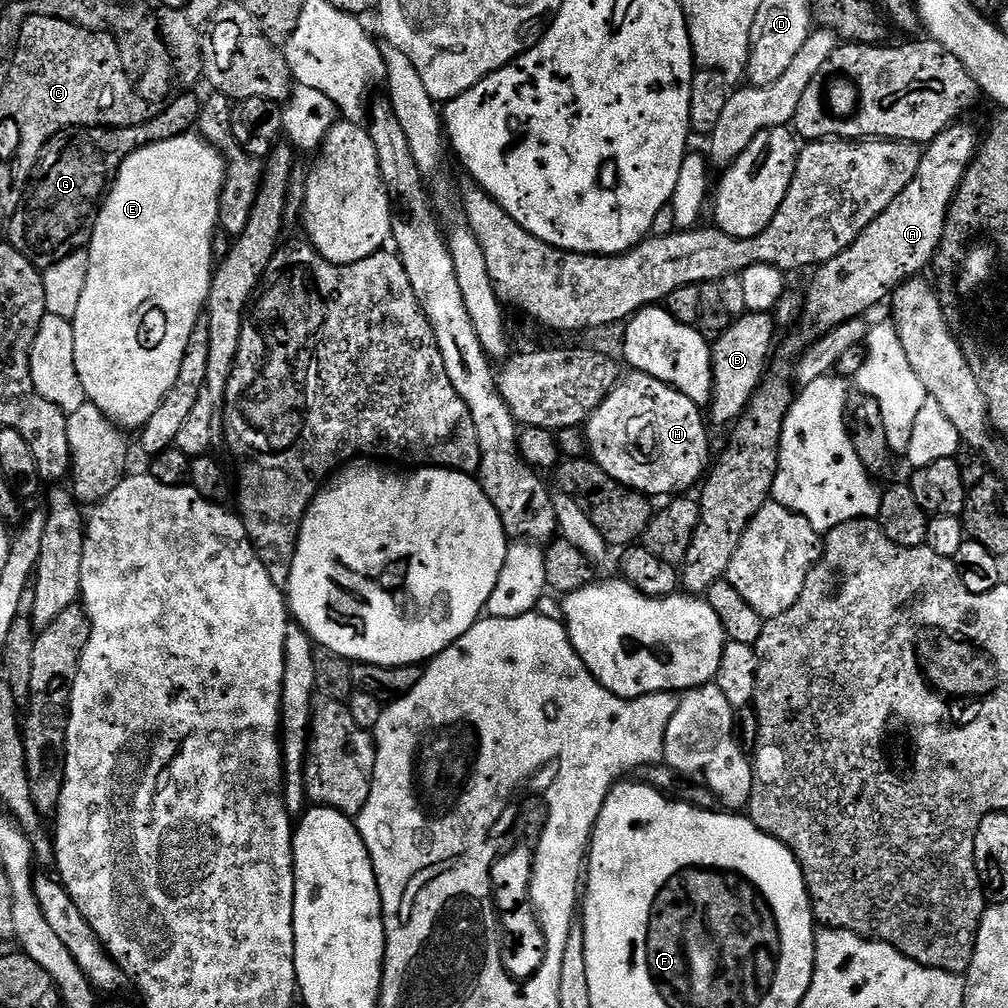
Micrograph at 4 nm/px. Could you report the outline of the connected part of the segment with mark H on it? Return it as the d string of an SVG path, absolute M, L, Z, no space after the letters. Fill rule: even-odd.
M629 371L588 418L588 456L610 478L649 498L687 493L687 488L695 489L705 479L710 468L709 425L700 412L701 405L669 384L645 372Z

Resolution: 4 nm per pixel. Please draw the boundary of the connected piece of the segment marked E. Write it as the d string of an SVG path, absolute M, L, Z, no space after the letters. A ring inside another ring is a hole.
M189 134L170 138L166 142L158 142L130 154L126 162L122 162L120 172L110 185L110 191L103 201L100 216L96 219L96 229L92 231L91 241L86 249L88 253L88 273L86 274L86 290L82 290L82 299L78 302L78 314L72 319L74 330L74 366L78 366L78 378L82 382L87 403L98 406L102 414L121 430L139 430L146 422L150 422L154 410L170 394L170 386L178 378L178 366L182 366L182 354L186 354L186 342L190 342L190 334L196 323L202 319L212 285L214 261L212 259L212 239L220 223L220 195L224 185L224 160L220 151L210 146L198 134Z

